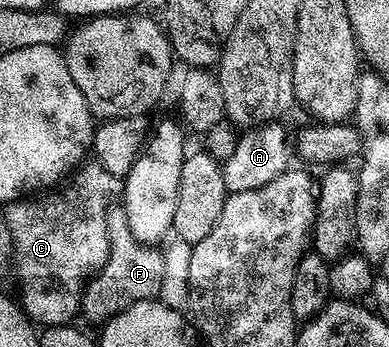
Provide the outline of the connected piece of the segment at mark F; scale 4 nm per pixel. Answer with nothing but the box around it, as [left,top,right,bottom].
[82,207,163,327]

